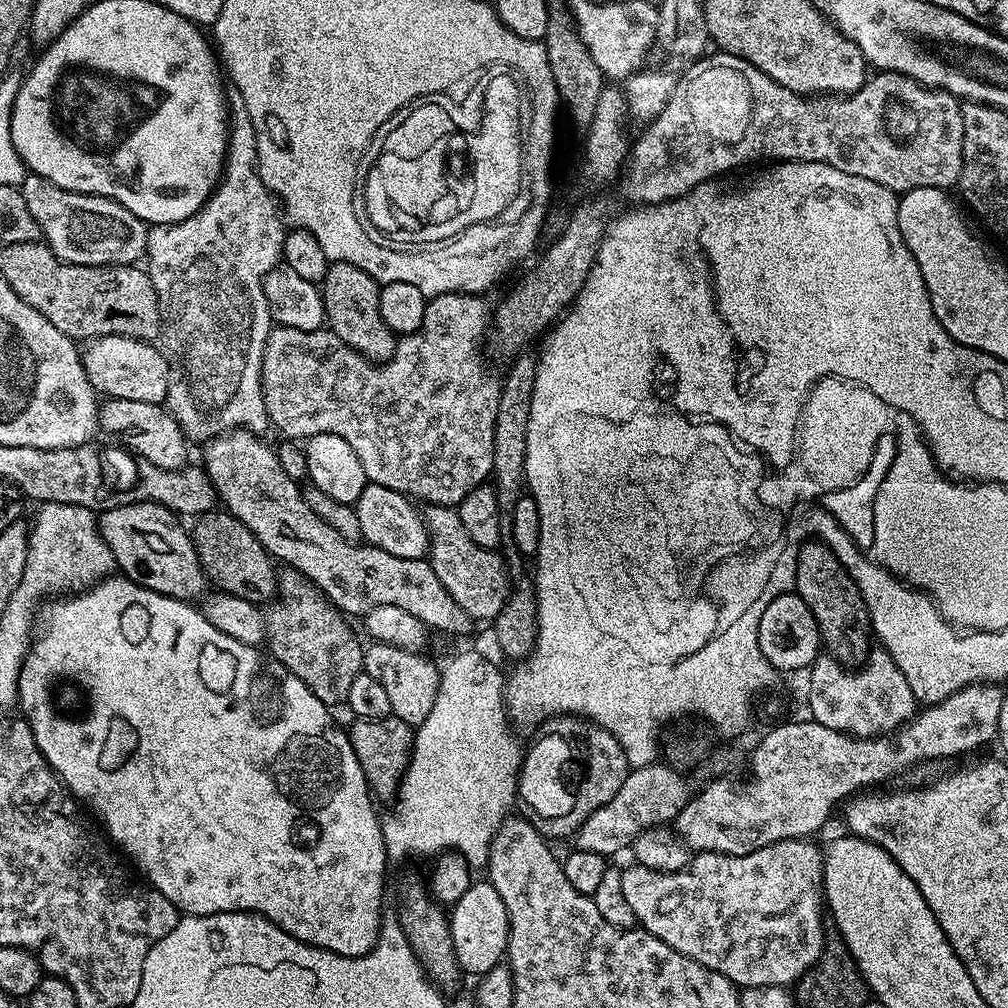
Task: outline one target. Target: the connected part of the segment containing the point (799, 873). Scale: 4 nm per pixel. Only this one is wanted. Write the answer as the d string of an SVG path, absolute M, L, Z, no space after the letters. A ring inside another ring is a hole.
M811 839L803 840L779 840L770 846L762 846L762 850L754 850L750 854L741 856L727 856L717 852L697 852L691 857L690 863L683 872L659 872L653 868L647 868L638 863L633 863L632 868L624 868L620 874L620 893L626 898L626 906L634 910L636 922L644 931L654 934L666 946L678 950L684 956L688 956L694 962L698 962L703 968L714 970L741 989L765 988L766 986L792 986L796 981L810 971L816 964L816 960L824 952L826 935L824 936L824 920L820 917L822 912L822 897L824 895L824 854L821 845L812 844Z

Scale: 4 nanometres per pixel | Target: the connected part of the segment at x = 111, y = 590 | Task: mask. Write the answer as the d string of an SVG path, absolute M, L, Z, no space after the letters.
M123 574L109 575L107 578L93 583L83 592L68 594L63 598L53 600L56 601L48 605L45 603L38 612L38 631L35 633L31 648L28 649L28 656L24 659L24 669L20 671L18 708L24 711L21 712L23 719L27 720L30 730L34 734L34 742L38 742L38 750L42 750L46 762L60 777L60 781L67 786L69 792L80 801L81 805L87 806L93 813L96 811L100 815L101 821L99 820L99 823L102 825L107 839L139 869L143 879L156 887L162 894L166 894L166 898L170 898L176 911L185 916L209 916L219 912L256 912L260 916L265 916L270 922L274 922L282 930L286 930L286 934L298 937L304 944L312 944L316 948L327 948L330 952L337 952L339 956L364 956L367 954L380 939L382 927L380 907L384 904L384 871L390 867L390 861L388 851L384 848L382 820L379 815L376 817L375 806L377 807L377 805L374 803L372 793L368 790L368 783L362 774L362 766L354 754L347 731L343 727L336 728L335 722L332 721L331 714L333 713L330 708L320 702L307 686L289 669L284 668L279 661L269 658L263 652L264 657L260 653L259 647L238 642L234 638L230 638L230 634L222 634L222 630L218 630L218 626L210 626L210 622L206 622L206 618L200 613L199 607L195 603L175 600L167 592L155 592L145 588L143 584L136 584Z

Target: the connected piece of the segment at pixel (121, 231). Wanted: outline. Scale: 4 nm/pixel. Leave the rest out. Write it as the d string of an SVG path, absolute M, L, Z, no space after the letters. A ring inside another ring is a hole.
M28 174L22 185L26 206L38 222L43 243L59 260L82 266L136 264L148 246L149 225L139 220L126 206L108 196L87 196L62 190L41 176Z

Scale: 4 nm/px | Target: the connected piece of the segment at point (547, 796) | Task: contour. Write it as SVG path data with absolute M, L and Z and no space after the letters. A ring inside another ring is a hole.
M553 716L544 721L540 737L532 744L532 749L525 751L520 766L520 780L516 784L518 808L529 822L538 829L540 835L549 841L557 842L563 836L575 837L576 831L596 810L606 806L614 794L626 782L630 765L618 738L605 728L590 720L578 716Z

